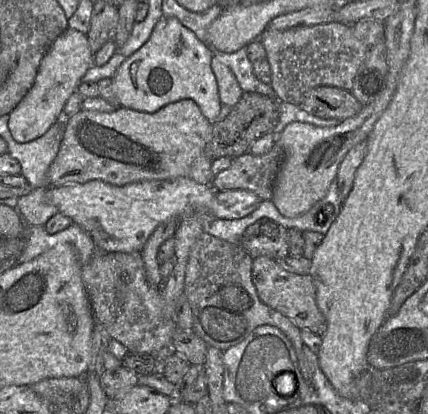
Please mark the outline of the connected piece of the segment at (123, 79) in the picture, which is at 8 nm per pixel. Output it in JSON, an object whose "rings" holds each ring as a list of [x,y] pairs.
{"rings":[[[162,16],[153,29],[149,40],[119,66],[112,78],[114,91],[121,106],[148,113],[156,112],[168,104],[183,99],[191,99],[199,106],[202,114],[209,121],[215,123],[221,111],[222,103],[217,80],[211,66],[213,57],[212,48],[205,41],[200,40],[176,17]]]}

